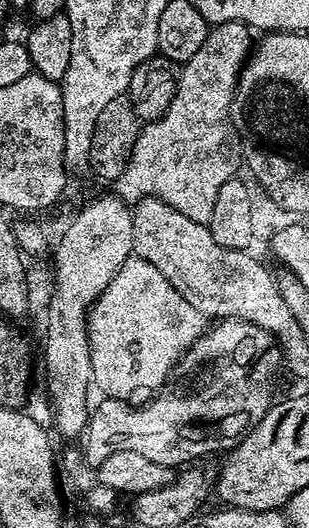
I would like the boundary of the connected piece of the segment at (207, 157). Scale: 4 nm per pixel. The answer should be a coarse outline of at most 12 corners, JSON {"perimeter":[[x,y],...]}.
{"perimeter":[[215,25],[113,192],[209,226],[250,26]]}

